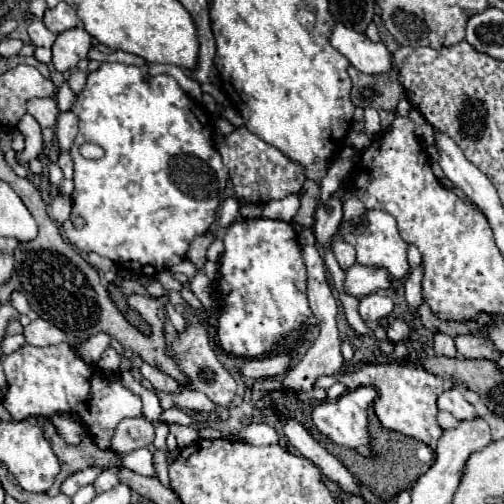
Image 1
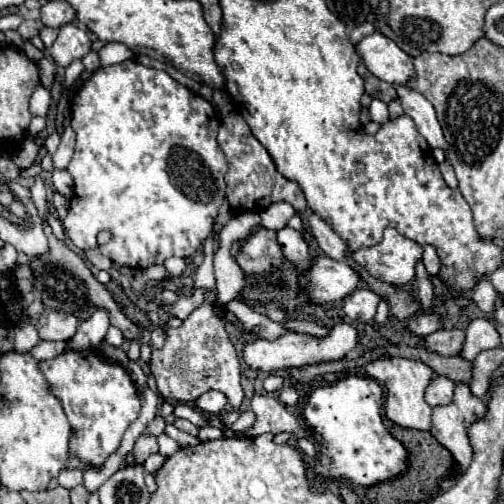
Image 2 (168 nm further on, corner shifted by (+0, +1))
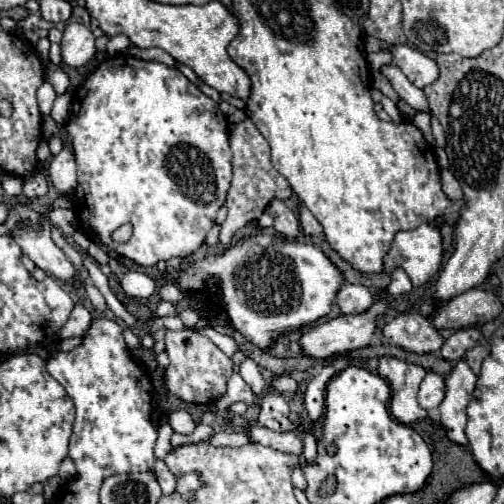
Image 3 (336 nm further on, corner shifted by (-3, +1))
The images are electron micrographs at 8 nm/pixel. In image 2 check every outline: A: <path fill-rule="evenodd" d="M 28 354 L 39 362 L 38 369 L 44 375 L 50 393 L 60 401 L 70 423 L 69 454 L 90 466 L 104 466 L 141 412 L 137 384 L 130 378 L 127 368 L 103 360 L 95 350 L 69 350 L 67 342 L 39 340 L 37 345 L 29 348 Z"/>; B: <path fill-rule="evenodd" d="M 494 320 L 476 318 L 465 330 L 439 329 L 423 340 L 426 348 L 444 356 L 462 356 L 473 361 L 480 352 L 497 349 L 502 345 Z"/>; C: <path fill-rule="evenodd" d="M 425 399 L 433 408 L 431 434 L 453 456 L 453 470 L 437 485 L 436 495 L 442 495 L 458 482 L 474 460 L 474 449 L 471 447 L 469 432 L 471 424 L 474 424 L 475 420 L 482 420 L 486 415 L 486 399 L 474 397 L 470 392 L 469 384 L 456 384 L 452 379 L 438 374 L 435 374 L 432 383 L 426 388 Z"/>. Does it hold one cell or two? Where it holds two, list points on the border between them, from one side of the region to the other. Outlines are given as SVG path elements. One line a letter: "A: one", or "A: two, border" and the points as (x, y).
A: two, border (67, 349), (54, 358), (42, 359), (39, 362)
B: two, border (465, 330), (465, 338), (462, 341), (460, 355)
C: two, border (457, 384), (454, 387), (453, 398), (448, 403), (433, 408)

